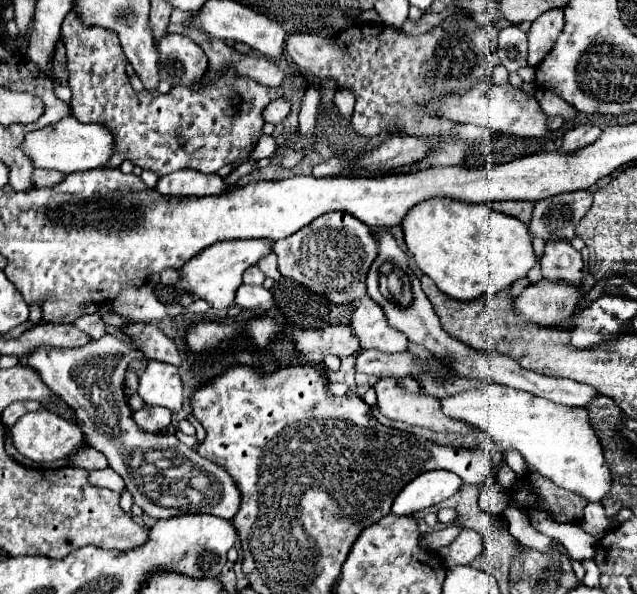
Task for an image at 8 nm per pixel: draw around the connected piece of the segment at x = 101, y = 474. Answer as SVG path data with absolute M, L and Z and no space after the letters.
M107 467L103 471L91 471L89 481L97 487L105 487L105 489L111 489L117 493L123 493L123 489L125 489L125 481L111 467Z

